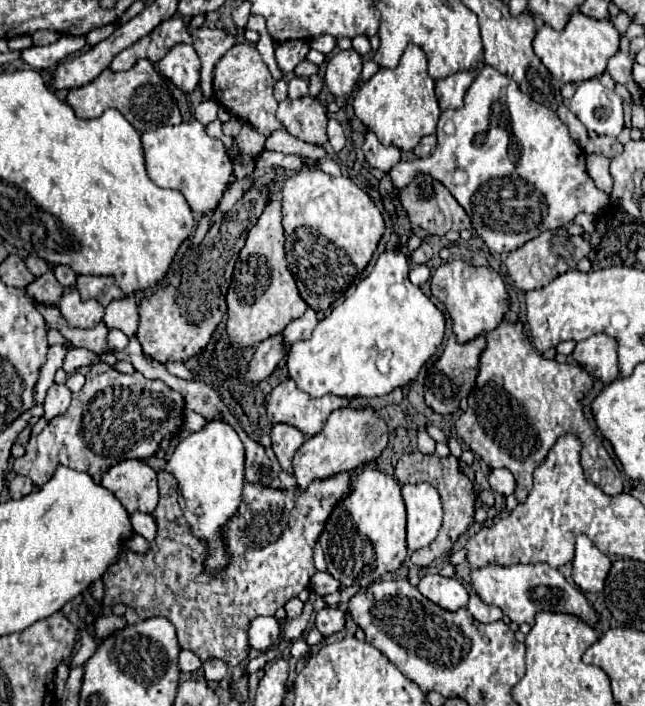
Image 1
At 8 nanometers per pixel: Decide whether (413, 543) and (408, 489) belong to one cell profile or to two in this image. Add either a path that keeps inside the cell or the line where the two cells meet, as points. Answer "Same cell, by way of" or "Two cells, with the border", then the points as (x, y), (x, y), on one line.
Same cell, by way of (412, 516)

